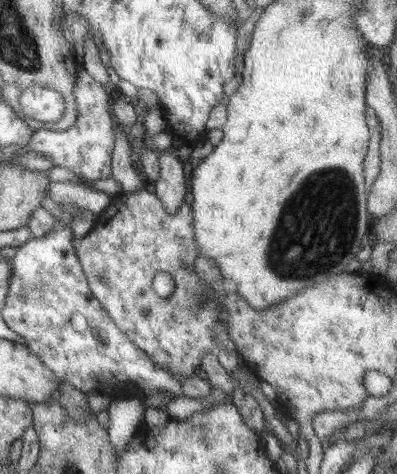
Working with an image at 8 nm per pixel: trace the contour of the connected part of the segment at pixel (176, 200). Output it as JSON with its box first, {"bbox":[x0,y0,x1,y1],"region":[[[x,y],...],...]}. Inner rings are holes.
{"bbox":[153,145,187,214],"region":[[[171,145],[171,149],[165,149],[159,153],[159,178],[154,181],[153,194],[159,197],[167,213],[173,214],[179,210],[179,206],[185,202],[187,193],[187,181],[185,179],[185,162],[179,160],[178,147]]]}

